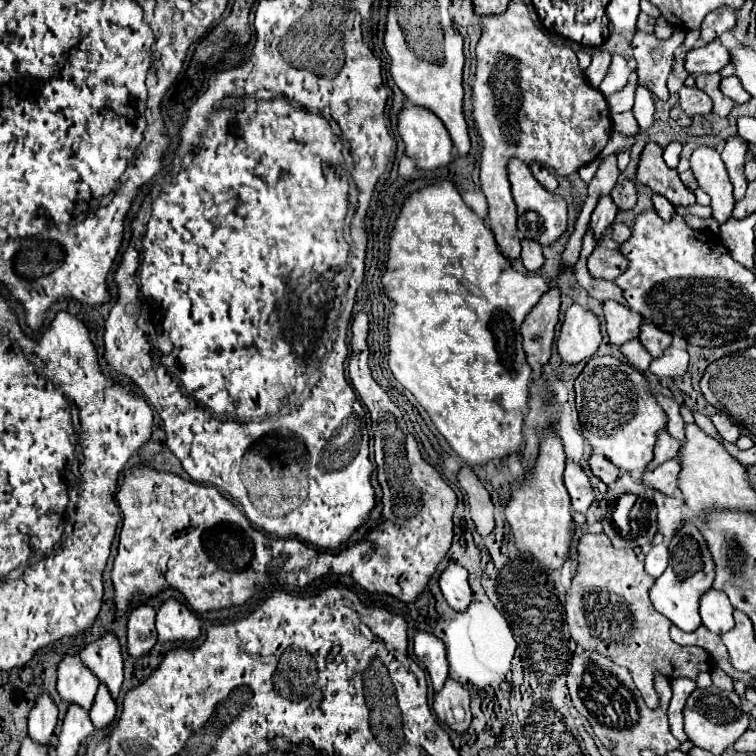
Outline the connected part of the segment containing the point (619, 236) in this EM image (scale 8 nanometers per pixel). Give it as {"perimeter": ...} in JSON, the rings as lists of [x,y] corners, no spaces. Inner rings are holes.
{"perimeter":[[[614,223],[614,225],[612,225],[612,239],[614,239],[616,243],[628,241],[628,237],[630,237],[630,229],[628,229],[624,223]]]}

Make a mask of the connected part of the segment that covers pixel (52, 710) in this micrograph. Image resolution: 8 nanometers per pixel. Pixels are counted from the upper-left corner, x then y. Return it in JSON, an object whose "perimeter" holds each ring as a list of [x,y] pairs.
{"perimeter":[[[42,693],[36,699],[36,705],[34,705],[34,709],[30,711],[30,717],[28,717],[28,735],[30,735],[30,739],[34,743],[44,745],[44,747],[50,749],[52,747],[50,739],[52,739],[56,721],[58,721],[56,705],[48,697],[48,693]]]}

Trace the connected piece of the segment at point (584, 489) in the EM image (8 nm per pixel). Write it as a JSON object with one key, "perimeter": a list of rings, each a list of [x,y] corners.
{"perimeter":[[[566,461],[566,471],[564,471],[564,485],[570,493],[572,499],[572,507],[578,513],[586,513],[588,507],[594,501],[594,487],[590,483],[590,477],[586,475],[586,471],[582,469],[580,463],[574,461]]]}

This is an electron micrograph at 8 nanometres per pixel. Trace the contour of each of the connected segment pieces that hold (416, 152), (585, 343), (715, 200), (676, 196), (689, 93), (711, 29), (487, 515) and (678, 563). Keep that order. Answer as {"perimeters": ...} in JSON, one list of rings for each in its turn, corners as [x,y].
{"perimeters":[[[[404,107],[398,115],[398,133],[406,145],[406,155],[422,171],[446,167],[452,161],[452,141],[444,125],[428,109]]],[[[572,303],[564,313],[564,323],[558,339],[558,353],[566,363],[580,363],[590,359],[602,341],[600,321],[596,313]]],[[[698,147],[690,155],[694,177],[702,191],[710,195],[712,217],[722,225],[732,217],[736,201],[732,197],[732,183],[728,181],[728,173],[724,163],[720,161],[720,153],[712,147]]],[[[648,143],[644,147],[636,177],[654,193],[664,195],[674,207],[690,207],[696,201],[694,193],[680,181],[678,171],[666,167],[662,159],[662,147],[656,143]]],[[[682,87],[680,93],[678,93],[678,105],[682,107],[682,111],[688,115],[688,117],[694,117],[694,115],[708,115],[712,111],[712,101],[710,97],[700,91],[698,87],[690,89],[690,87]]],[[[718,9],[716,13],[710,13],[700,27],[700,39],[710,43],[714,39],[718,39],[724,31],[730,31],[736,23],[736,13],[732,13],[732,9]]],[[[470,467],[460,469],[458,481],[460,481],[460,487],[468,495],[470,515],[472,515],[472,521],[476,525],[476,531],[480,535],[490,535],[494,529],[494,505],[490,501],[490,493],[478,481],[478,477],[474,475],[474,471]]],[[[682,519],[680,533],[672,537],[668,549],[670,549],[670,563],[666,571],[656,579],[656,585],[650,591],[650,599],[654,607],[662,615],[666,615],[676,627],[680,627],[682,631],[694,631],[696,627],[702,625],[698,615],[698,601],[700,593],[704,593],[704,589],[710,589],[714,581],[714,561],[702,533],[690,519]]]]}

